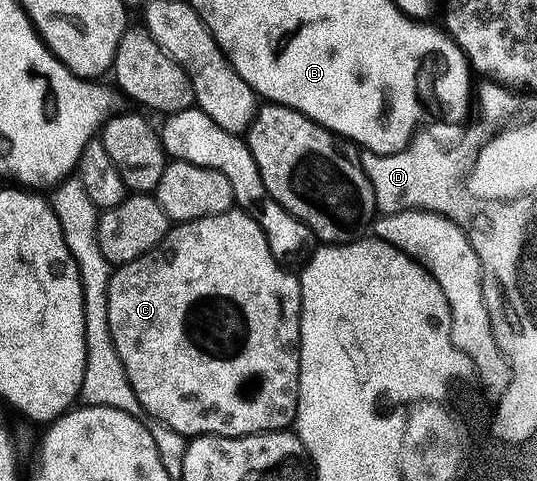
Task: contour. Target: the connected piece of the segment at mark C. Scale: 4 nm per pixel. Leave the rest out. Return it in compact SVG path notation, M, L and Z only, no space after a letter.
M233 207L229 209L227 213L219 213L218 215L210 215L202 219L182 221L173 224L165 237L161 239L153 249L149 250L148 253L134 258L133 261L117 264L115 268L113 268L110 287L108 288L108 322L110 323L110 335L112 336L114 347L118 351L118 359L122 359L122 367L126 371L128 382L136 396L136 404L141 410L144 408L145 411L156 420L156 423L165 425L166 427L174 427L174 431L184 434L184 436L189 439L193 437L203 437L205 435L215 435L217 437L247 437L249 433L284 431L295 422L296 400L300 394L300 278L295 272L291 273L290 270L283 269L280 265L283 264L281 264L278 258L270 251L270 243L262 231L262 227L258 227L258 223L249 213Z

